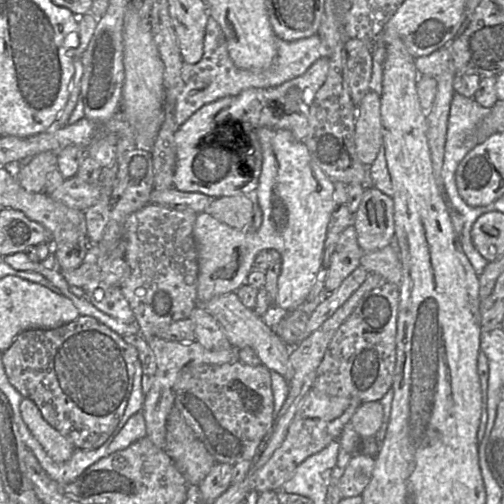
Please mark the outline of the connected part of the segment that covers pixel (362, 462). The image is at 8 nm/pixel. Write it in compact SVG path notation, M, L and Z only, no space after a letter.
M355 454L349 461L340 479L343 498L362 495L372 478L375 457Z

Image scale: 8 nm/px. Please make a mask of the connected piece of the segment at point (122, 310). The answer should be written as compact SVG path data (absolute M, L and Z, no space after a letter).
M117 286L84 290L89 301L100 311L127 324L137 323L127 299Z

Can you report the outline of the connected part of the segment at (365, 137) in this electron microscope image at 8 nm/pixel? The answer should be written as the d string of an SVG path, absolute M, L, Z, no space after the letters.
M368 91L358 105L355 148L359 160L367 166L374 162L383 142L380 105L380 95L374 91Z

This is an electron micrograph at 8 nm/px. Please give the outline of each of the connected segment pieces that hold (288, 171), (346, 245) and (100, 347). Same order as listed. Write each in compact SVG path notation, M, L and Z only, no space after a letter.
M260 128L257 137L261 146L262 170L255 191L263 219L258 230L244 231L230 227L204 211L197 215L193 235L198 253L197 300L202 305L213 297L236 292L247 281L253 270L255 257L262 250L274 249L282 258L282 270L278 278L276 305L285 311L297 309L307 301L309 292L322 266L328 225L333 210L335 184L313 161L303 141L296 140L289 130Z
M350 225L339 236L335 250L331 256L324 289L333 292L361 264L364 252L358 244L354 225Z
M80 315L76 320L55 329L32 329L21 332L12 345L2 353L2 362L9 382L20 392L24 398L31 399L39 408L44 419L69 440L75 448L94 450L102 446L114 432L121 420L132 392L135 366L138 359L136 348L126 343L122 336L112 331L91 316Z

